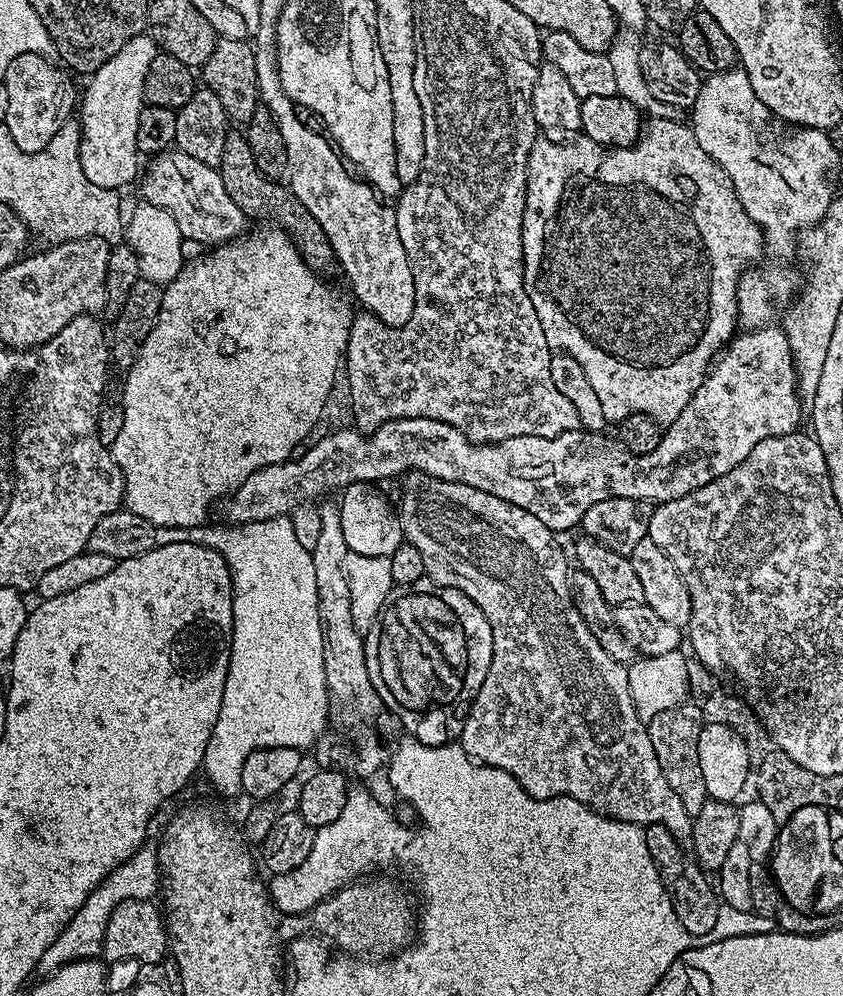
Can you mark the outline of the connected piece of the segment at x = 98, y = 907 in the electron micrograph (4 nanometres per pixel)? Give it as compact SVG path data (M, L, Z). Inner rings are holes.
M141 850L135 852L131 860L119 864L92 891L90 898L86 898L86 902L82 902L78 914L74 914L74 918L70 918L70 922L64 927L62 934L58 934L58 938L42 954L39 971L44 974L51 974L57 972L62 966L73 964L79 960L97 959L104 950L106 922L110 922L110 914L114 914L117 906L127 900L152 900L160 887L160 863L155 851Z

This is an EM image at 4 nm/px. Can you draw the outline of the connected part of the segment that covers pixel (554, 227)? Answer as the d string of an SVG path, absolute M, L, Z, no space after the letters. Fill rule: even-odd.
M649 119L636 143L627 148L610 148L587 138L576 138L571 142L540 138L532 147L528 159L528 189L524 195L522 214L524 285L530 294L530 302L534 302L538 322L542 322L549 349L574 358L582 366L591 389L598 394L602 413L608 422L625 420L635 412L646 414L661 426L676 421L686 402L690 402L707 376L712 361L724 345L737 335L736 287L750 262L759 261L759 256L765 251L764 233L752 221L750 214L746 214L742 202L738 202L738 194L726 170L722 170L722 166L718 166L718 162L714 162L714 158L710 158L702 146L698 146L698 138L694 138L691 127L687 123L680 123L679 119Z

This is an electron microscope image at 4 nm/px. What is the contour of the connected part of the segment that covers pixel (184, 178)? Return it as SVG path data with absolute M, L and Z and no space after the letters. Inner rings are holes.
M179 150L157 152L147 161L142 180L143 176L143 203L162 206L162 210L169 212L178 222L178 230L185 240L219 246L237 239L245 231L246 217L234 206L230 194L226 194L219 171L206 166L206 162L198 162L198 158L190 158L190 154Z

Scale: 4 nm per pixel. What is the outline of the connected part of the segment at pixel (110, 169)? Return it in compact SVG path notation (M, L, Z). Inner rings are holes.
M141 34L130 38L130 42L126 42L126 46L122 46L122 50L110 58L110 62L91 73L89 80L92 81L79 97L80 161L86 178L90 178L94 186L124 190L141 171L138 114L145 106L144 83L157 51L156 41L151 35Z

